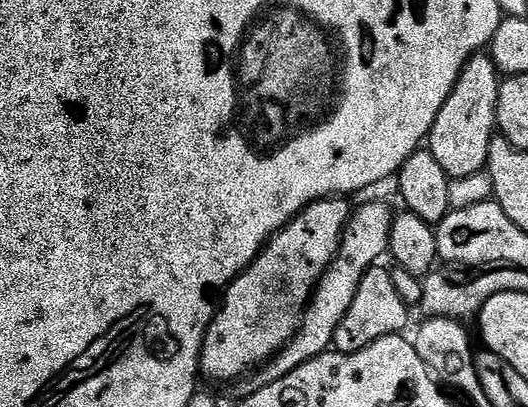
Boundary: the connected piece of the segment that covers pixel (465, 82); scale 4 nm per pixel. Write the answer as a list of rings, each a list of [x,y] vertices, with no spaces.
[[[484,52],[475,54],[462,68],[452,95],[442,104],[442,112],[438,112],[438,120],[428,133],[426,149],[442,164],[449,178],[474,176],[487,167],[490,144],[498,130],[496,109],[501,81],[494,60]]]

